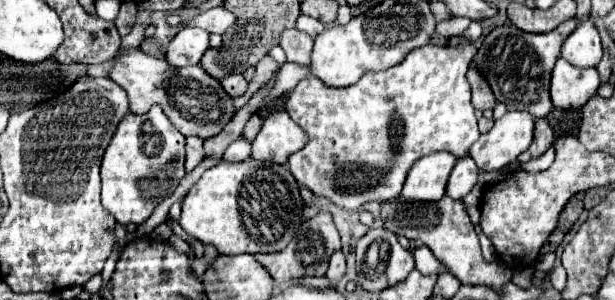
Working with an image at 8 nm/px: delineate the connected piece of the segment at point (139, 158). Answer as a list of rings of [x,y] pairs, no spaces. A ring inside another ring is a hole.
[[[152,106],[150,112],[138,116],[138,114],[126,114],[122,122],[116,128],[116,134],[110,142],[110,146],[104,152],[102,160],[102,206],[116,218],[118,224],[144,224],[154,208],[170,196],[170,192],[178,186],[178,182],[184,178],[184,136],[172,126],[172,122],[166,118],[160,106]]]

